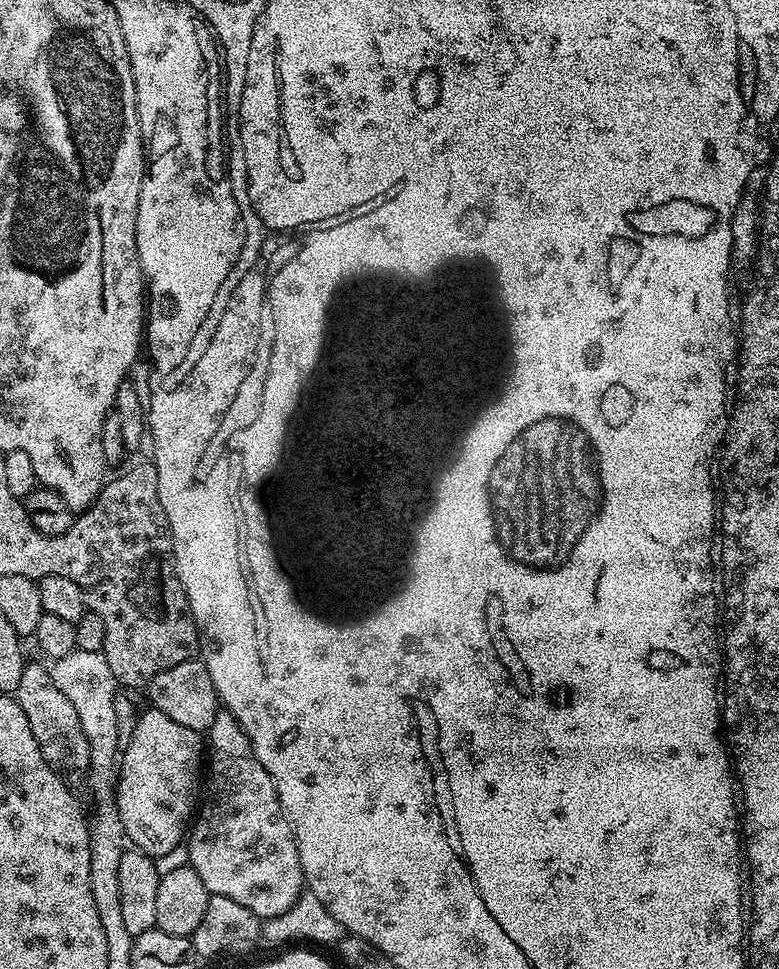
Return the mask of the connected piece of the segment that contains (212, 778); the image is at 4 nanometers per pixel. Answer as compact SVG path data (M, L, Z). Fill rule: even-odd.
M227 710L217 712L214 722L210 722L206 733L206 779L202 784L202 799L199 801L198 811L195 813L190 825L190 831L186 836L187 848L187 867L192 868L194 874L198 874L198 878L202 878L202 886L206 886L208 893L222 898L231 898L233 902L238 902L238 906L246 906L246 910L250 910L254 915L264 920L274 918L278 914L284 914L286 910L290 910L290 906L294 906L298 902L300 896L305 895L306 885L304 883L302 862L298 858L298 846L290 822L278 802L278 790L274 786L270 774L266 774L266 766L262 766L262 762L258 762L250 738L244 733L242 726L234 718L234 714L230 714Z

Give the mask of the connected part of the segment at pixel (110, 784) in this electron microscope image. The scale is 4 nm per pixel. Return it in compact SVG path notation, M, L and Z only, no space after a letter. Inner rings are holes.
M74 651L66 658L53 660L50 671L54 686L70 698L78 722L82 724L82 734L90 746L90 758L86 769L88 788L92 791L92 800L96 803L96 813L91 813L90 846L90 890L94 890L94 907L98 909L98 918L102 924L122 922L122 898L118 895L118 862L126 850L124 827L116 805L116 777L118 775L118 757L122 747L118 740L117 715L114 714L114 700L118 685L106 662L103 652Z

